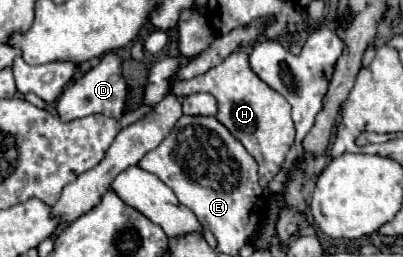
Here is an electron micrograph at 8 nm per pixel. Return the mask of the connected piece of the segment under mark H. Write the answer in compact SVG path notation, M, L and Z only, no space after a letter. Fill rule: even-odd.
M234 52L224 62L214 66L202 76L184 82L172 82L176 96L190 96L196 92L208 92L218 102L218 122L224 124L236 140L256 158L260 166L260 186L266 188L274 174L280 170L286 152L294 142L294 124L290 118L288 100L264 84L250 68L246 52Z

